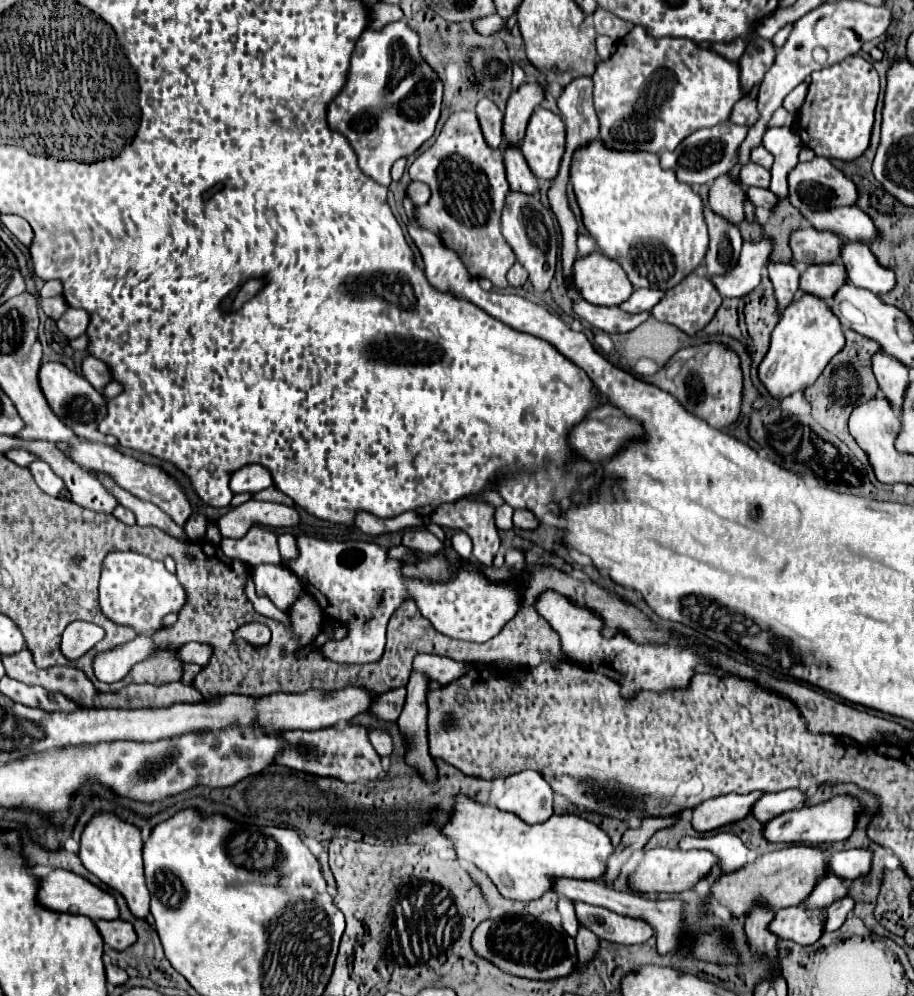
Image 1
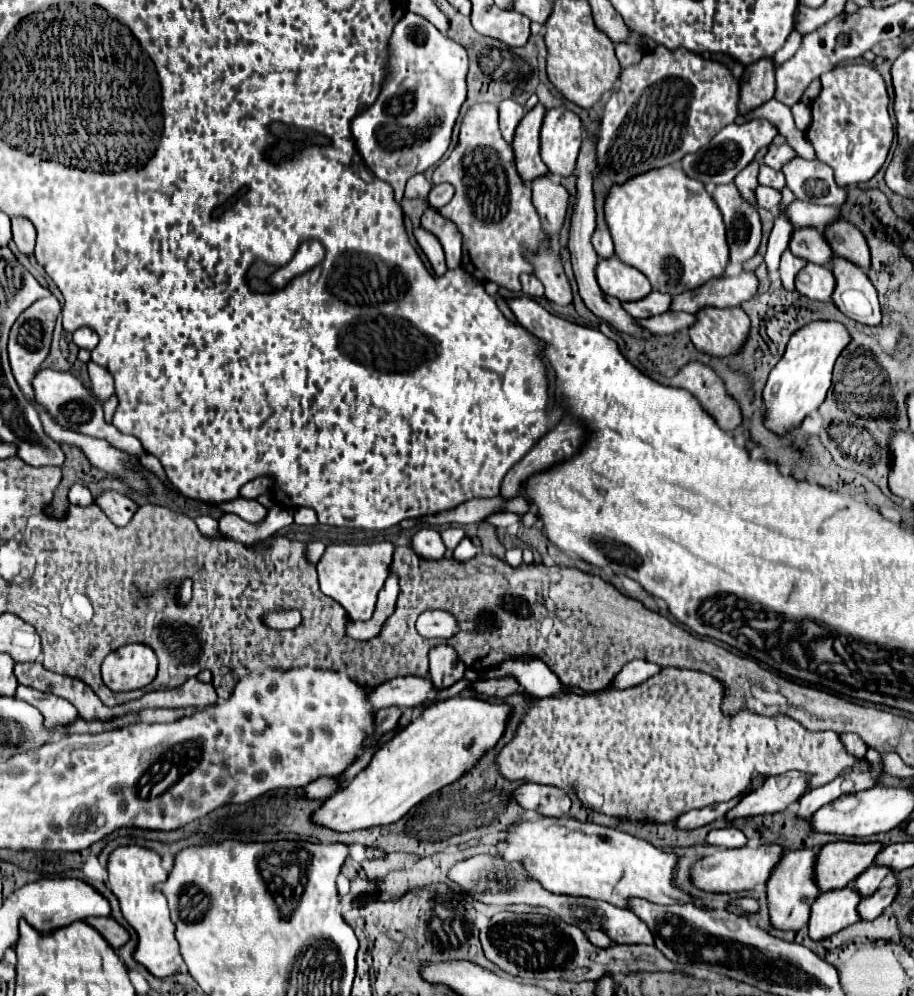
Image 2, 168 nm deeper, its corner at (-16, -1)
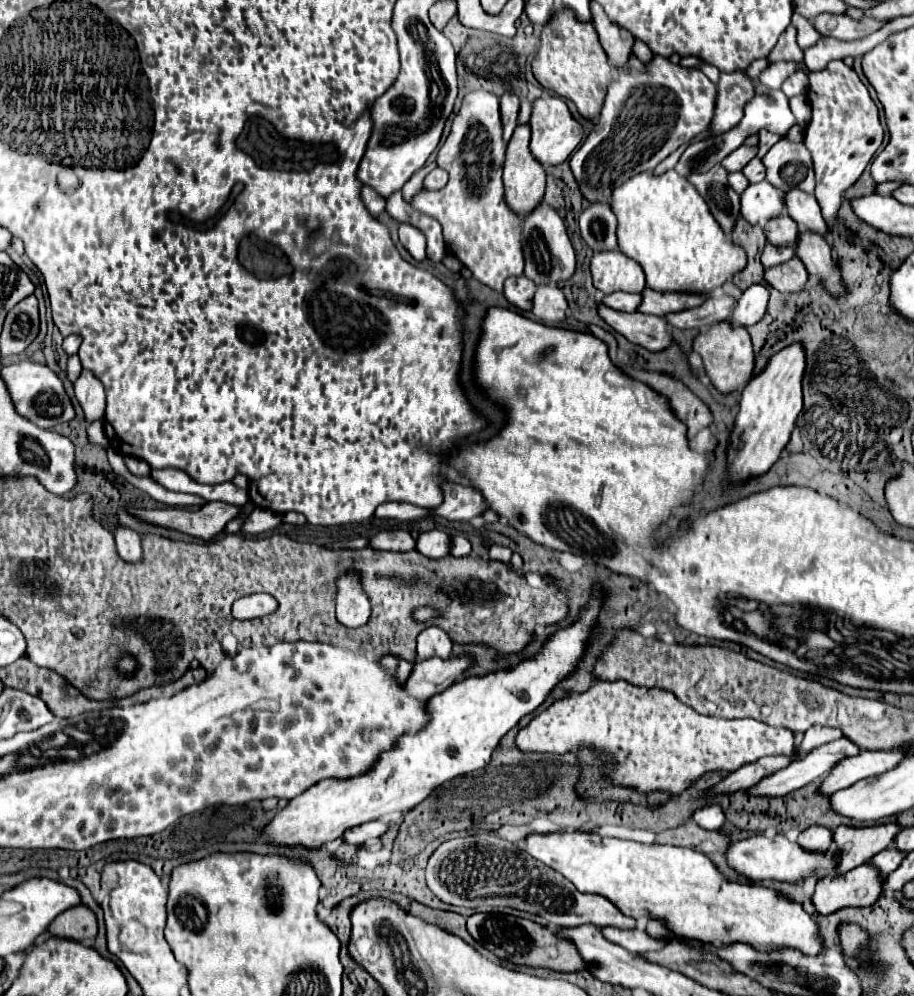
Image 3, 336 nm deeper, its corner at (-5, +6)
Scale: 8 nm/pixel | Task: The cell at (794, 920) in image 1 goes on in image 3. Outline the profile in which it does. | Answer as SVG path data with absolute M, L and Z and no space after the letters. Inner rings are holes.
M869 863L843 875L825 875L817 881L813 905L819 915L831 915L845 907L869 907L881 895L883 877Z

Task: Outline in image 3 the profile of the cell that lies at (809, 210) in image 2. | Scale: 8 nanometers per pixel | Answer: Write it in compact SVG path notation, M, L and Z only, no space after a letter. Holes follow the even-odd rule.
M769 181L749 185L741 195L741 215L753 225L765 225L785 209L785 195Z

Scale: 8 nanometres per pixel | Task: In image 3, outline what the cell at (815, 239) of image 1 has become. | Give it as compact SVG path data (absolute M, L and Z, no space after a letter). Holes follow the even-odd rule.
M783 211L783 215L771 219L765 225L765 235L773 245L791 245L795 247L797 239L799 239L799 227L797 223L793 223L793 219L789 219L789 215Z

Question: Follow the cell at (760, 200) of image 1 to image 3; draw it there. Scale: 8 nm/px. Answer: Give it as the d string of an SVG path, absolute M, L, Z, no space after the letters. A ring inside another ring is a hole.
M729 173L729 185L741 195L741 191L745 191L745 187L749 187L749 181L745 179L743 173Z

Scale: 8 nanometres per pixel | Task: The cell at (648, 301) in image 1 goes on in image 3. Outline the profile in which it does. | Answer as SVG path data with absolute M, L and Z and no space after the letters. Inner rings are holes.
M617 291L613 295L603 295L601 301L617 311L637 311L637 303L641 303L641 295L625 295L623 291Z

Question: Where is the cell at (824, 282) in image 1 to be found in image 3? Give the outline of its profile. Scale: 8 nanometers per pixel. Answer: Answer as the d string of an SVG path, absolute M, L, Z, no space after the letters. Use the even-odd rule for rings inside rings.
M793 257L791 261L773 267L773 269L765 269L765 279L771 287L775 287L781 293L799 293L805 289L805 283L809 279L805 265Z

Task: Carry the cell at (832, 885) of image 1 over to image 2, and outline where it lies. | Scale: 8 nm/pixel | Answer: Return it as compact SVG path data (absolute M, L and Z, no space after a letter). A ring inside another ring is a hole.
M872 864L864 874L860 874L860 876L854 880L852 886L856 886L862 896L872 896L872 894L878 890L880 882L882 882L888 874L892 874L892 872L894 872L894 870L888 868L888 866L874 866L874 864Z

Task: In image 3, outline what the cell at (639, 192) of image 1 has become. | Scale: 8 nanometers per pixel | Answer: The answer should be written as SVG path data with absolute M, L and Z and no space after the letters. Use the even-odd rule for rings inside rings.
M675 169L665 171L663 175L655 175L653 171L645 171L635 175L617 187L611 195L611 211L617 215L617 245L619 251L629 255L633 261L641 263L647 287L655 291L687 291L687 293L713 293L717 287L725 283L727 277L735 275L745 267L745 251L729 241L719 223L713 219L705 199L701 199L699 191L681 177Z

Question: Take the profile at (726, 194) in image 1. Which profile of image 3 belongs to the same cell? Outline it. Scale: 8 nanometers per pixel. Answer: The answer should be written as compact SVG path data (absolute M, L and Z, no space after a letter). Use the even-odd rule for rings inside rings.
M741 145L739 149L735 149L731 155L727 155L723 159L723 167L727 169L727 173L733 173L733 171L741 171L753 157L757 155L757 147L747 147L747 145Z

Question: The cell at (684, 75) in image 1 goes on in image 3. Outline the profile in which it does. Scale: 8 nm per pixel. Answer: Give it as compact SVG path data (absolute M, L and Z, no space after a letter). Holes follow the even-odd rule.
M653 55L653 59L645 63L643 73L617 67L617 77L607 91L601 115L595 121L593 131L587 135L585 143L579 147L579 151L575 151L569 161L583 197L591 203L609 199L613 189L625 183L625 179L631 179L641 171L653 171L667 155L671 155L681 145L691 143L699 133L709 129L715 115L715 103L717 85L709 81L705 73L701 73L699 69L681 67L679 63L675 65L667 57Z

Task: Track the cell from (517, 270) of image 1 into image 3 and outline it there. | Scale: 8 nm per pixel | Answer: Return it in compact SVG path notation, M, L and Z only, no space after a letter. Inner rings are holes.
M523 275L521 277L509 277L505 281L505 297L513 305L517 305L519 309L531 309L533 293L535 293L535 283L531 279L525 279Z

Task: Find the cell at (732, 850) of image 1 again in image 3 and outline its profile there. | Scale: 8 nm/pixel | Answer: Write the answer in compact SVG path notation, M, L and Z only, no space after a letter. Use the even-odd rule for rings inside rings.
M717 803L707 805L703 809L697 809L693 819L705 831L719 831L723 827L723 823L725 823L725 815L723 815L723 811L721 811L721 807Z

